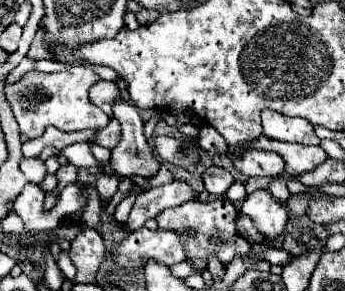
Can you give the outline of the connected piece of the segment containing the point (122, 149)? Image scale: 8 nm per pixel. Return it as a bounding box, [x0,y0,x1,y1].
[111,99,161,177]

